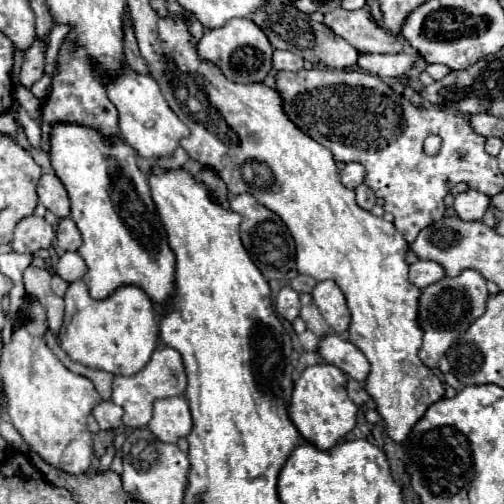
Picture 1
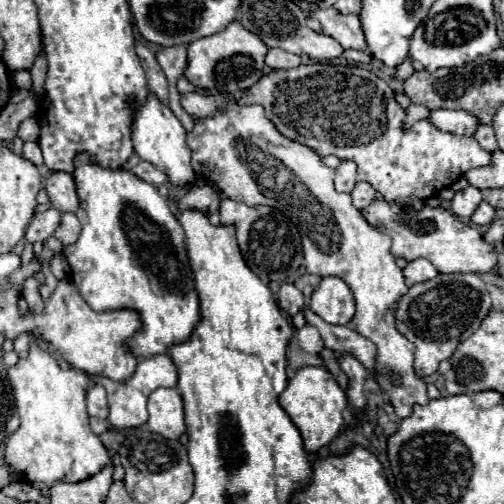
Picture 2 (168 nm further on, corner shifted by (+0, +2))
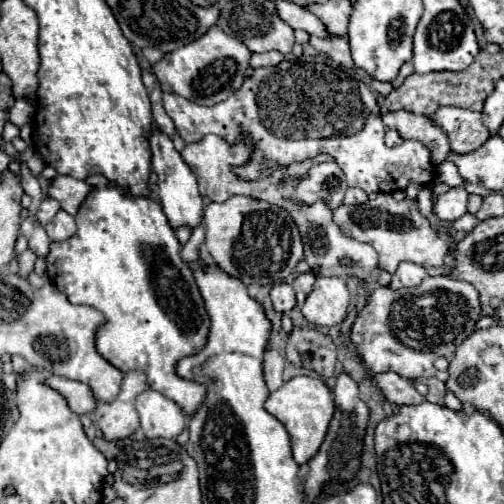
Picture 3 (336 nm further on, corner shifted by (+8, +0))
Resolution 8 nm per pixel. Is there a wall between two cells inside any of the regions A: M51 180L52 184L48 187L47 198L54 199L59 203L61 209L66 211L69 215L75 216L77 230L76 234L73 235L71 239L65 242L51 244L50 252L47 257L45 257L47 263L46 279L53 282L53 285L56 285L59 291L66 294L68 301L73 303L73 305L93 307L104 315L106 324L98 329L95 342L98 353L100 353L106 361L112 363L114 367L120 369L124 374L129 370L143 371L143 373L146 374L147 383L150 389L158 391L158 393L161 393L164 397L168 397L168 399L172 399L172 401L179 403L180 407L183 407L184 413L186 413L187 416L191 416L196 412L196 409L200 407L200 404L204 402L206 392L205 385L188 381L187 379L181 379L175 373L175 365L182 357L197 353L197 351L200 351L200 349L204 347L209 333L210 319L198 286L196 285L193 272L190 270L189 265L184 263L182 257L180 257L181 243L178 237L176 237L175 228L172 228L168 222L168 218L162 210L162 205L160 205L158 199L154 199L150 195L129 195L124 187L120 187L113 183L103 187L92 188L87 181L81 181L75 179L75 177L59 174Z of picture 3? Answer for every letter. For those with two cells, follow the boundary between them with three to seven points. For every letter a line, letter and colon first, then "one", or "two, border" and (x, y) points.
A: two, border (93, 188), (83, 199), (75, 215)

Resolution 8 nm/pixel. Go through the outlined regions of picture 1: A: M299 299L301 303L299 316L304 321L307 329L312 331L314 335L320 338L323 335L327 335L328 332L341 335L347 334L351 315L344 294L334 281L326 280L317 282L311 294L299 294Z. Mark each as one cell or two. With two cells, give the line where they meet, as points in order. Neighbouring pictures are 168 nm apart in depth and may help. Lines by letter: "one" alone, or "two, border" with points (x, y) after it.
A: two, border (311, 294), (313, 303), (331, 331)

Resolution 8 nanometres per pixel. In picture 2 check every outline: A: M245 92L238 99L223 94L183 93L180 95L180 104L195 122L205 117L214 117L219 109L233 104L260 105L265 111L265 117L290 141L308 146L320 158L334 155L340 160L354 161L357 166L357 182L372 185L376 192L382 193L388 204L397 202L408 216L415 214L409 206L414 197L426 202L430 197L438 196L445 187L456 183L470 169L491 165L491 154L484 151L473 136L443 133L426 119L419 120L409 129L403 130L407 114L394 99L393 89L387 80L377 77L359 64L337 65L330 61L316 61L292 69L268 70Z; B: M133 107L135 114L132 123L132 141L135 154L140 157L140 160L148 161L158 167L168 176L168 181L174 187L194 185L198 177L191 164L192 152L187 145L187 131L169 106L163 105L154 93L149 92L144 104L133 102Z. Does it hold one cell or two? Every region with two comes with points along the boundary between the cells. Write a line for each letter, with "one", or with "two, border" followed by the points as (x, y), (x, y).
A: one
B: one

